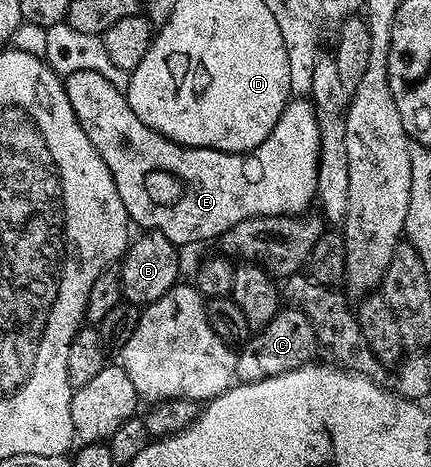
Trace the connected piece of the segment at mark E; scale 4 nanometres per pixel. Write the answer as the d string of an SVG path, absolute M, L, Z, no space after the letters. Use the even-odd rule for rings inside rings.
M70 72L63 79L63 88L81 129L85 129L85 137L89 137L93 149L101 153L101 161L105 161L105 165L109 165L109 173L113 173L128 220L143 231L161 233L176 245L199 243L202 239L215 241L230 227L237 225L237 221L262 215L302 215L310 208L307 207L310 203L316 202L319 126L315 107L306 98L295 97L288 102L277 125L273 125L273 133L269 133L257 149L232 153L204 147L183 147L149 129L149 125L133 113L126 94L115 89L100 73Z

